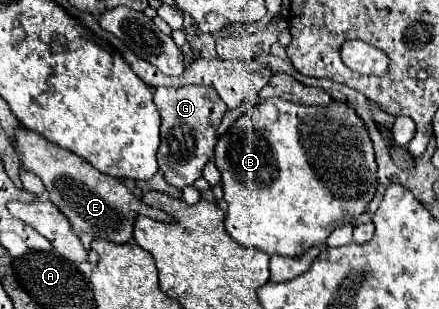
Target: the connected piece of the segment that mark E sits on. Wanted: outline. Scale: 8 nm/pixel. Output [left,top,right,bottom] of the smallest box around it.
[16,127,174,243]

